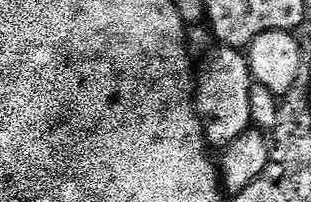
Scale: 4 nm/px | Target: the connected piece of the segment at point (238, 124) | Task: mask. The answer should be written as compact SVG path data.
M214 47L214 50L202 61L202 70L196 73L196 88L194 90L194 106L198 108L198 118L202 120L202 126L206 132L206 140L211 146L225 147L232 143L244 131L251 128L252 122L252 87L256 84L250 76L250 63L247 54L241 49L229 47Z

